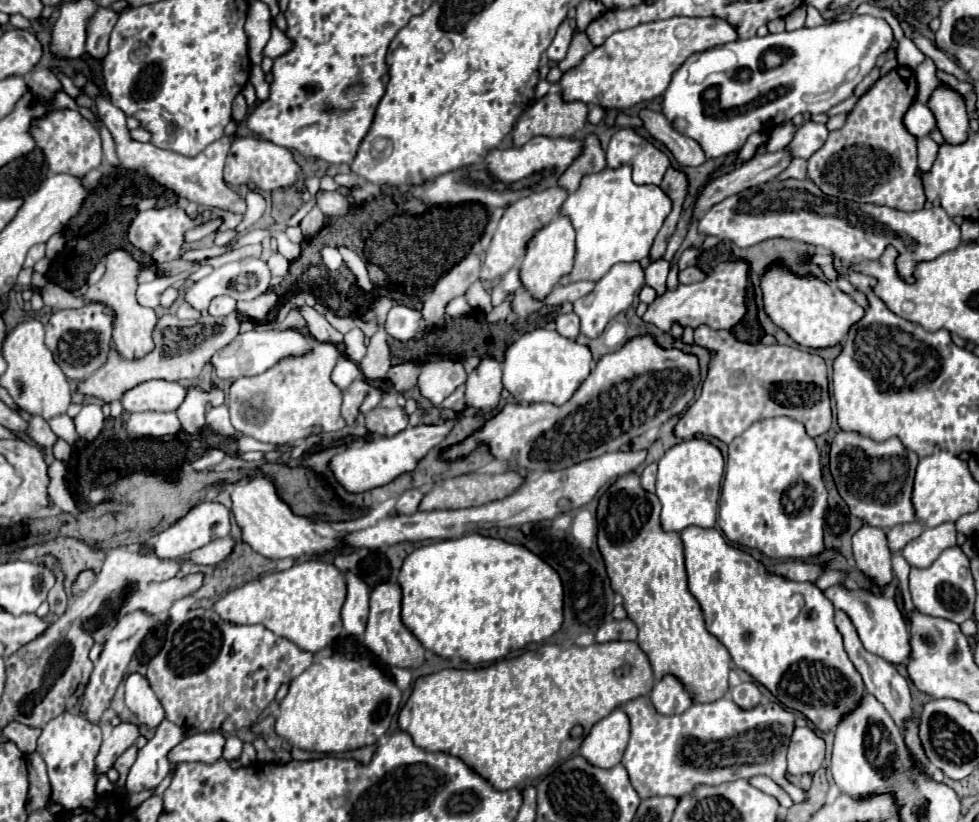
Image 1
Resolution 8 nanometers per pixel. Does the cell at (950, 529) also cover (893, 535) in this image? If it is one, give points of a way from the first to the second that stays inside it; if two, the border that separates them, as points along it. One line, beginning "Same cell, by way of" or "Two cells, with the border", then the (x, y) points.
Two cells, with the border (900, 553), (904, 546), (908, 545), (908, 542), (920, 537), (925, 527)

